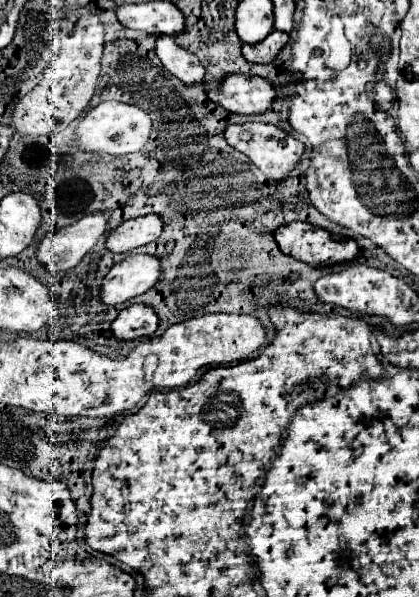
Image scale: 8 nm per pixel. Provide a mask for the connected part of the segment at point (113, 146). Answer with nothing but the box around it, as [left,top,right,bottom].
[75,101,151,155]

